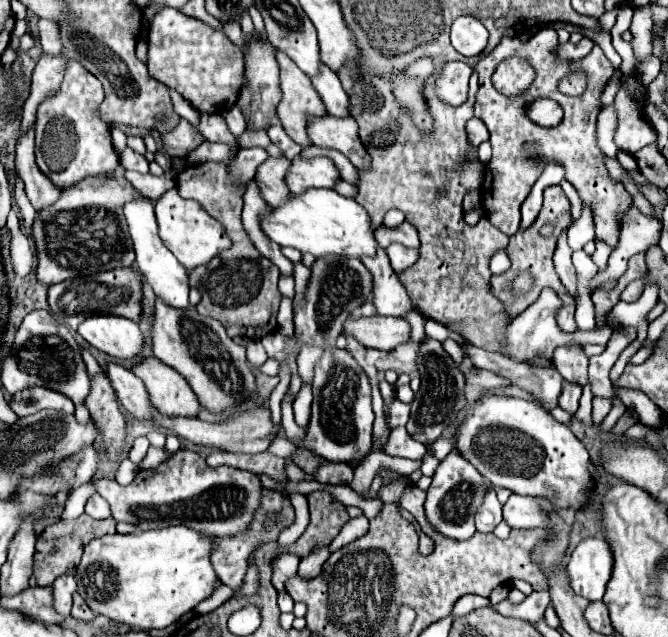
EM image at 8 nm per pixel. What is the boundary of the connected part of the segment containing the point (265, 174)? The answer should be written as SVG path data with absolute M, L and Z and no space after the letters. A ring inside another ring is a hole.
M282 156L282 158L266 158L258 170L256 170L256 184L260 188L260 194L264 196L264 200L270 206L280 206L282 202L288 200L288 196L292 196L286 188L284 176L288 170L290 162Z

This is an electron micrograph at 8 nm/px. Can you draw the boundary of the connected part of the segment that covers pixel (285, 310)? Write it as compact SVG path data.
M282 296L282 302L280 302L278 330L280 330L280 334L284 334L284 336L292 336L292 334L294 334L294 322L292 322L292 300L288 300L286 296Z

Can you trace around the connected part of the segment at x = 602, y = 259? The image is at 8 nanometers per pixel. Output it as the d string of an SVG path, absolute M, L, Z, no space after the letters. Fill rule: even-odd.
M596 240L596 250L594 250L592 258L594 258L594 262L596 262L600 268L604 268L610 252L612 252L612 248L608 248L608 244L604 244L602 240Z

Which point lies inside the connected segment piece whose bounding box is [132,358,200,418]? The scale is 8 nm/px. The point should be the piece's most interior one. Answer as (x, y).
(170, 393)

